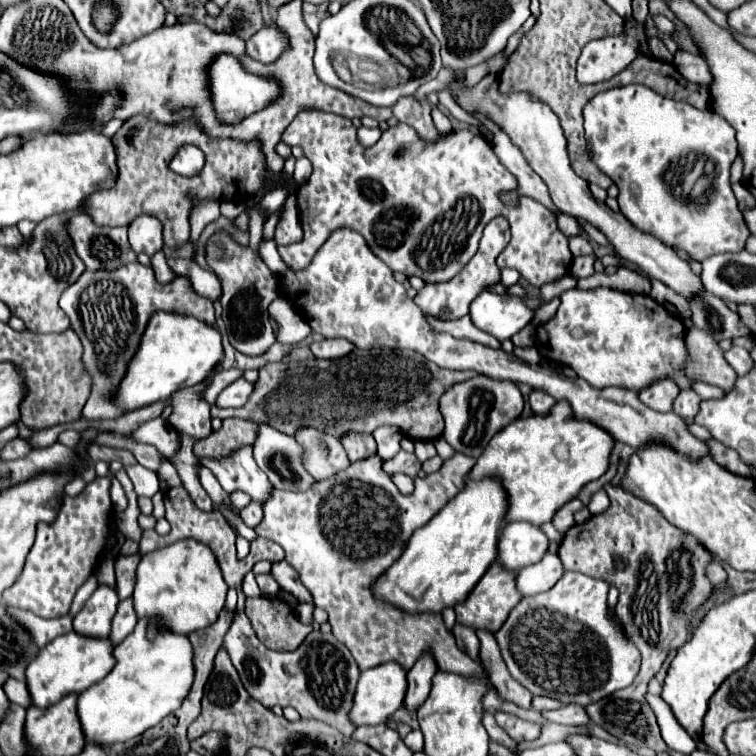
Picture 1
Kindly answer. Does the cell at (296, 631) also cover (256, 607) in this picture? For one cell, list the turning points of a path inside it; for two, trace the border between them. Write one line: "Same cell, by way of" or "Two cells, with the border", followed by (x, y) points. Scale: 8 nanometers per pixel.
Same cell, by way of (283, 633)

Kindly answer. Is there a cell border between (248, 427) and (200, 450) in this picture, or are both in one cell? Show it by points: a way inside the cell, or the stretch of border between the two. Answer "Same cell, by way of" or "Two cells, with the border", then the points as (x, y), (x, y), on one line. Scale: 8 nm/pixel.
Same cell, by way of (202, 443)

